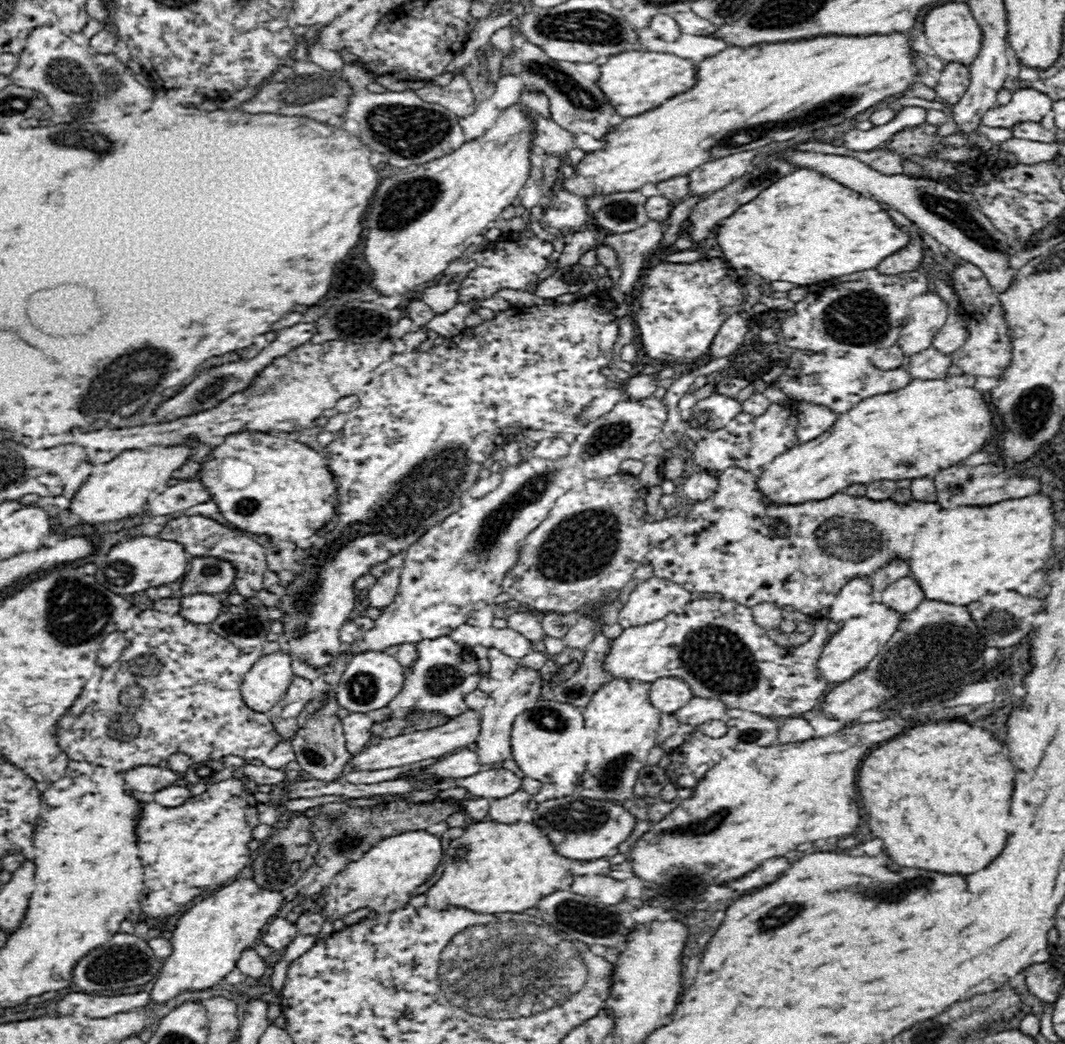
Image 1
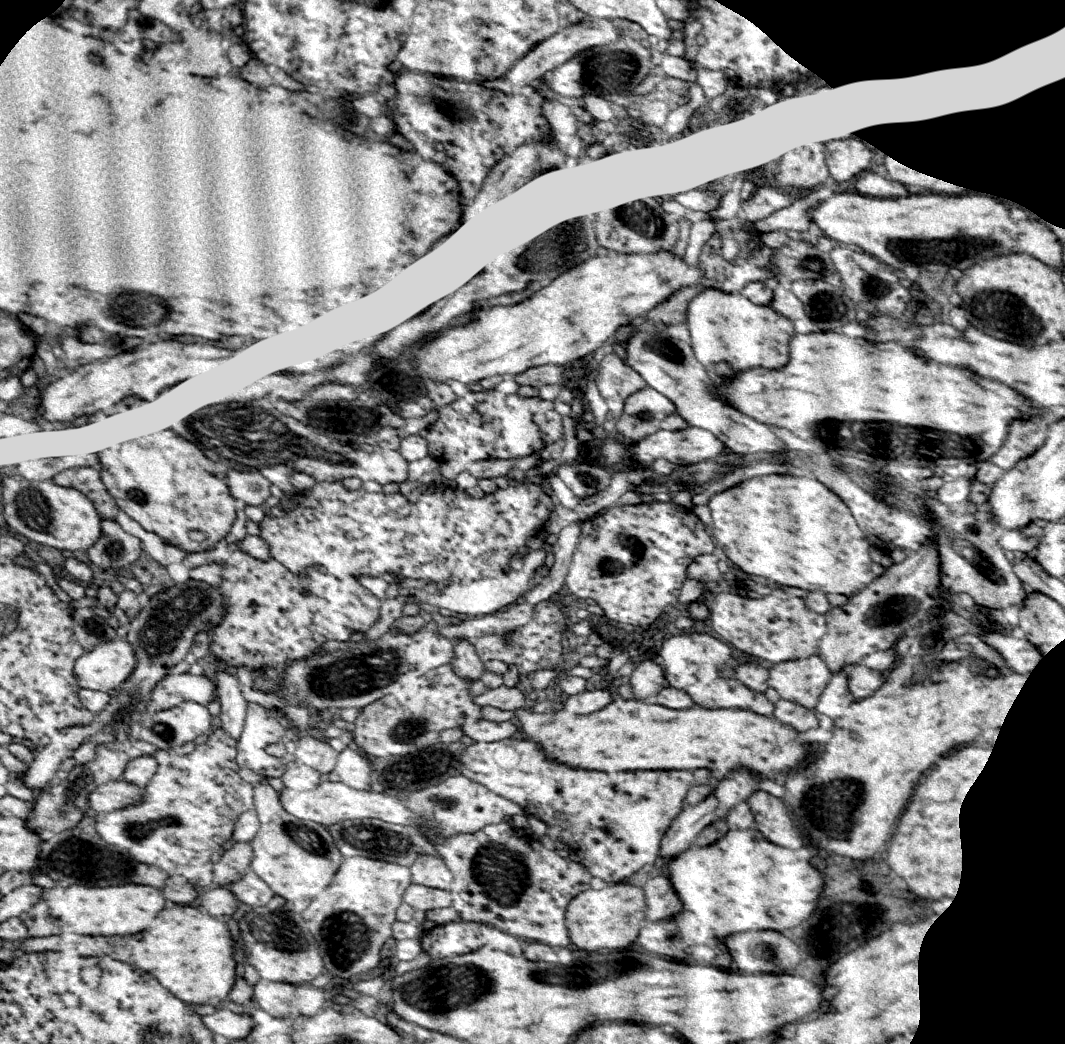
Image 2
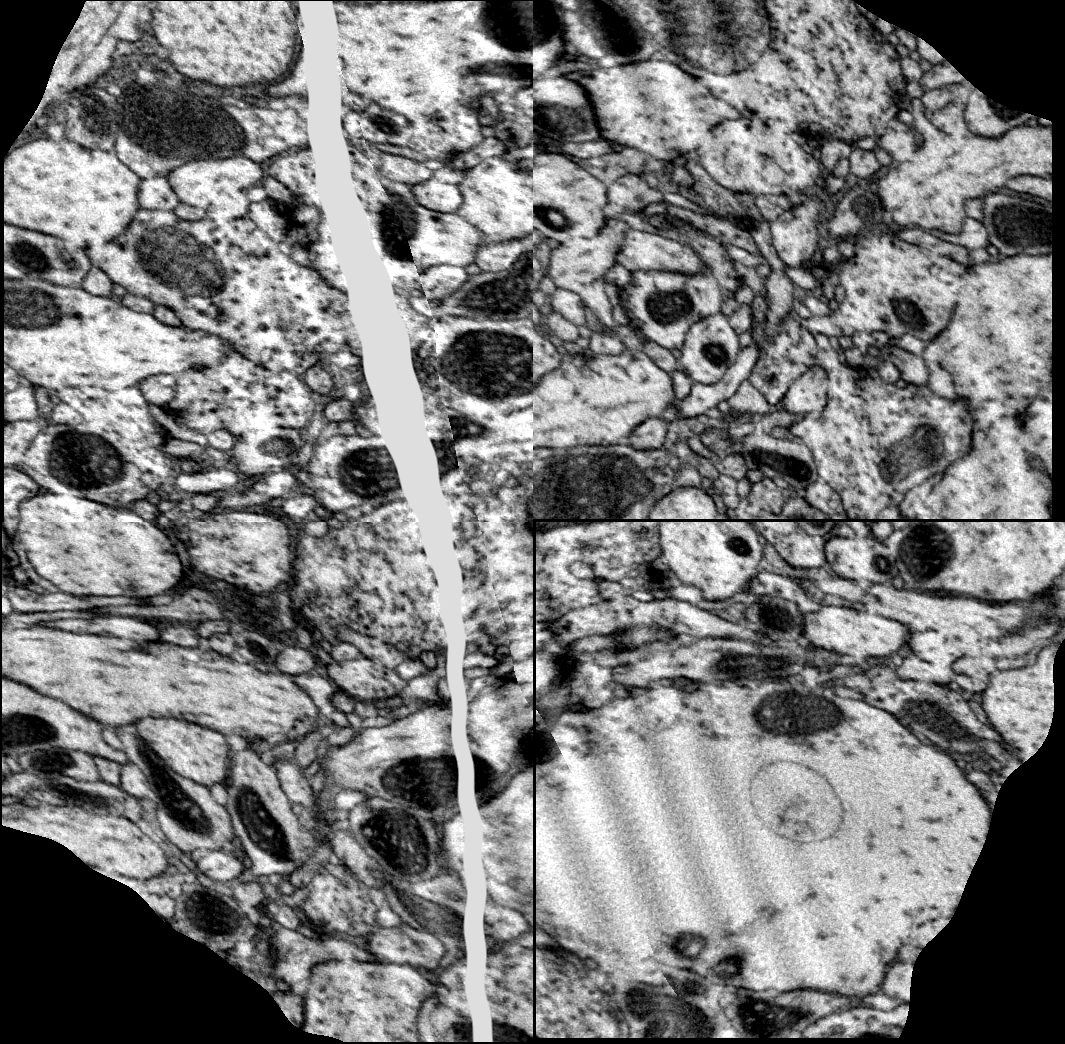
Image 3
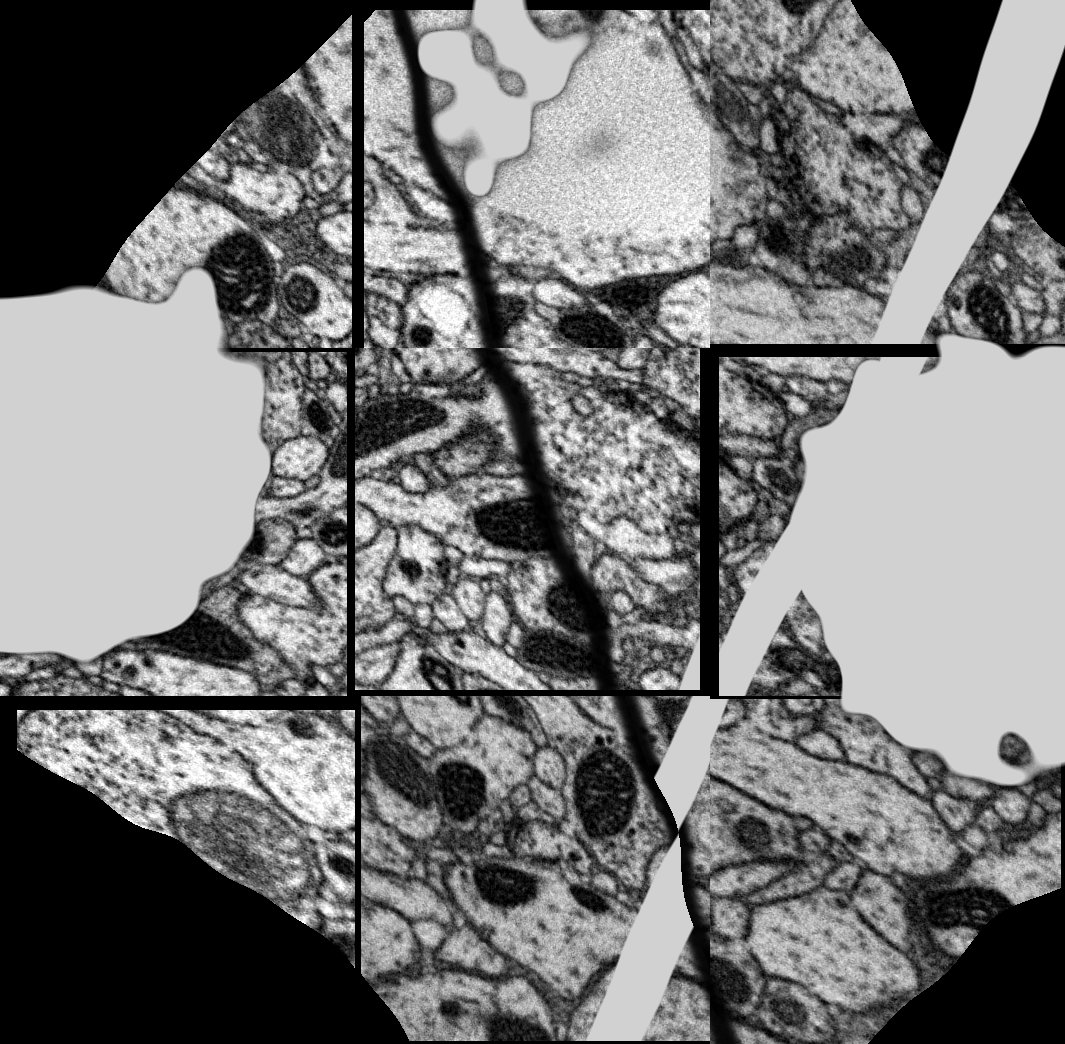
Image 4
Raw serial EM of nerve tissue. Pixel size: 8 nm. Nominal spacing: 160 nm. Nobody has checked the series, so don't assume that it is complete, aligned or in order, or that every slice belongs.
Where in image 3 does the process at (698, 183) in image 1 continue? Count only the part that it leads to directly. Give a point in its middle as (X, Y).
(128, 627)

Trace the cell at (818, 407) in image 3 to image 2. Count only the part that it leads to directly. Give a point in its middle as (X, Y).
(101, 669)

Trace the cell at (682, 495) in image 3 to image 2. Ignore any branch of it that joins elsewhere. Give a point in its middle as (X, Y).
(164, 484)

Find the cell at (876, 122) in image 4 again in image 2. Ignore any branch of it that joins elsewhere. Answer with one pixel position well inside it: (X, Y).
(540, 63)

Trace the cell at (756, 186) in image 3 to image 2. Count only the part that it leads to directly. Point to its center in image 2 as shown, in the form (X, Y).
(127, 910)

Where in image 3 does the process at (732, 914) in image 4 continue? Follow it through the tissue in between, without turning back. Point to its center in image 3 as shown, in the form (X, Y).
(157, 193)

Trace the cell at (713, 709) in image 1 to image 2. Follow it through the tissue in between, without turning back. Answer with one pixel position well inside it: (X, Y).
(424, 898)

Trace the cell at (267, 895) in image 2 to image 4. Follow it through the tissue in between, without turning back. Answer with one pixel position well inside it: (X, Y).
(382, 703)

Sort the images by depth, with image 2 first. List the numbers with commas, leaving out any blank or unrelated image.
2, 4, 1, 3

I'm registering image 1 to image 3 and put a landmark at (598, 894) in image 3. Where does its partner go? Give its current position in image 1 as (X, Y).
(223, 167)

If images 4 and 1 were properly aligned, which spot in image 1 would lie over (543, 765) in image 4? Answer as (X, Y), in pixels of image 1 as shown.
(657, 702)

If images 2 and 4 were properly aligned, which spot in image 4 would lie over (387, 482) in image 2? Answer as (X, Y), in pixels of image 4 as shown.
(576, 392)

